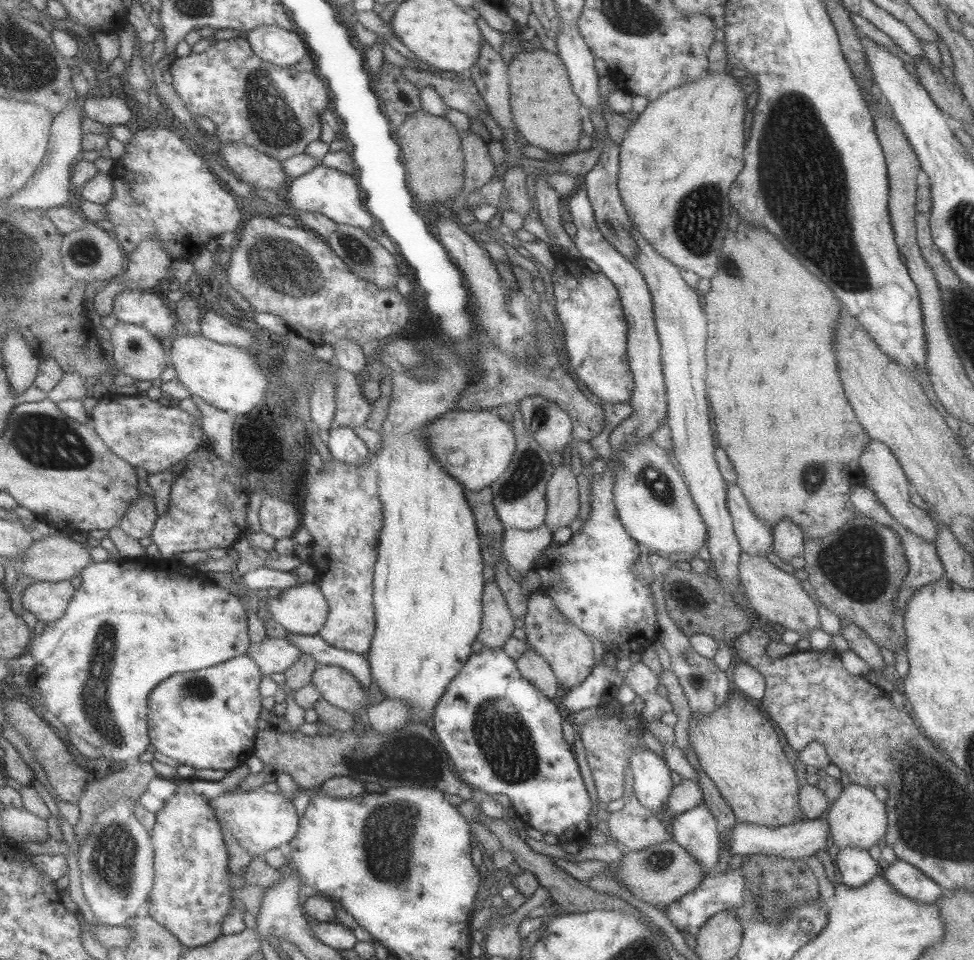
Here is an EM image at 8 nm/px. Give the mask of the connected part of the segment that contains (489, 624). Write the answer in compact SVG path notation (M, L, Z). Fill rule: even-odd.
M495 580L486 581L483 599L484 621L479 640L487 647L503 649L505 641L515 630L515 616Z

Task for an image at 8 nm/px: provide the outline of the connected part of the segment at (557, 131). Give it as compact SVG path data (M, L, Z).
M539 48L514 55L508 66L512 115L516 128L533 146L551 154L575 152L579 148L583 122L583 102L576 93L568 66L560 55Z

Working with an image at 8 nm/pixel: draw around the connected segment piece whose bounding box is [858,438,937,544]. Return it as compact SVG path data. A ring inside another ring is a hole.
M870 438L858 458L858 465L864 474L863 486L875 494L878 502L886 508L886 511L906 529L933 544L937 523L930 517L928 511L919 509L909 501L909 494L912 492L910 482L889 447L878 440Z

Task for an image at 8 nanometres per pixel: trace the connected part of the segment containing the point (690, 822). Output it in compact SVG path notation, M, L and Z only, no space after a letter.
M704 800L667 823L671 840L684 848L707 874L714 873L721 851L720 835Z

